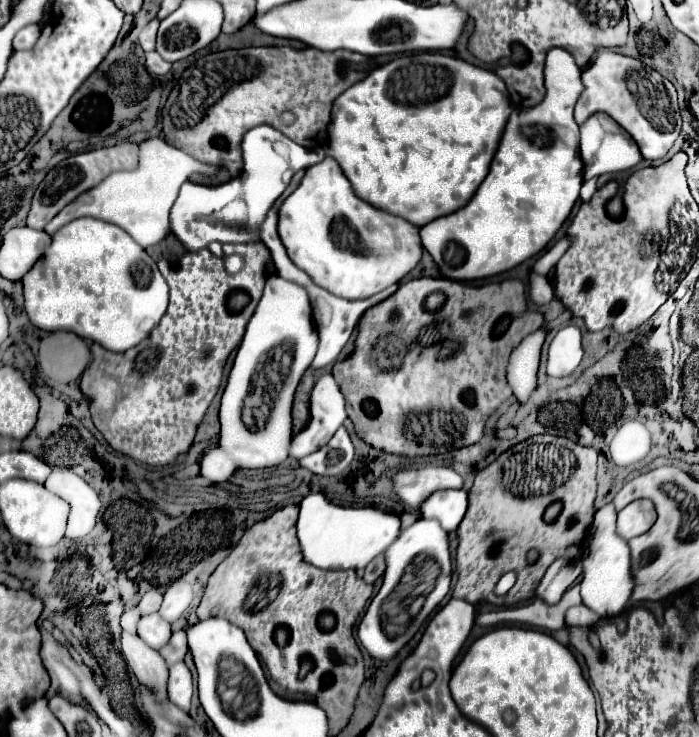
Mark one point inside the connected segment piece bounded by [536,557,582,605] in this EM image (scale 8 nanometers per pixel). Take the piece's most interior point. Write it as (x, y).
(562, 573)

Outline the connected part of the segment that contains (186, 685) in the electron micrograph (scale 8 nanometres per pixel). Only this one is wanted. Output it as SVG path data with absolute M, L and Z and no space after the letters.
M176 663L170 667L170 677L168 677L168 697L172 703L176 703L180 709L188 711L190 701L194 693L194 683L192 683L192 673L186 667L186 663Z

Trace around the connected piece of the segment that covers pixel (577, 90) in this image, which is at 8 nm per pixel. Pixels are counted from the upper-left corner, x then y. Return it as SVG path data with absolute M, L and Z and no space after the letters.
M554 47L548 57L546 57L546 67L544 67L544 77L546 77L546 97L540 105L536 107L530 107L530 109L516 109L512 115L510 115L510 121L506 125L506 131L502 135L502 141L500 141L500 147L492 159L492 165L490 165L490 175L482 181L482 185L478 187L478 191L474 193L474 197L470 199L470 203L466 207L462 207L460 211L454 211L452 215L444 215L428 225L424 225L420 229L420 239L422 239L422 245L426 247L426 251L432 255L434 263L438 265L440 273L446 277L446 279L454 279L454 281L472 281L472 279L484 279L484 277L492 277L492 275L498 275L498 273L504 273L516 265L520 265L522 261L526 261L528 257L540 253L548 241L556 235L556 231L562 227L562 223L568 219L576 199L578 199L578 193L580 193L580 187L582 187L582 163L580 163L580 155L578 155L578 125L574 121L574 105L580 97L580 93L584 91L584 85L582 85L582 69L576 65L576 61L572 59L572 55L566 51L566 49L560 49L560 47Z

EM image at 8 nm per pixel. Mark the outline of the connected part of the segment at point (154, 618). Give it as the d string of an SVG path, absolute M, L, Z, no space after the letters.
M150 613L144 615L138 621L138 635L144 643L148 643L152 649L160 649L164 647L164 643L168 643L170 639L170 623L164 621L158 613Z

